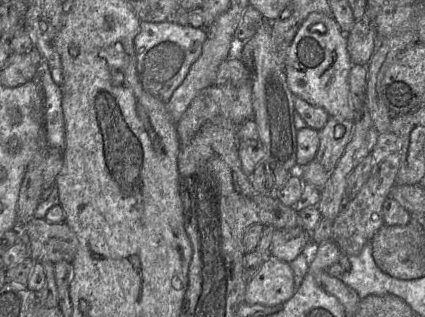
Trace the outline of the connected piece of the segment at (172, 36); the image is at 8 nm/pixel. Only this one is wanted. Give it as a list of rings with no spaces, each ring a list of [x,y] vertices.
[[[140,21],[140,32],[134,39],[134,47],[136,69],[144,90],[166,103],[201,55],[206,38],[206,28],[182,26],[172,22]]]

